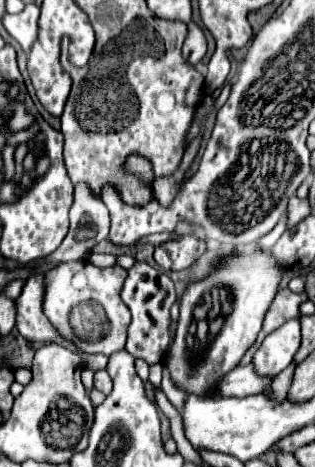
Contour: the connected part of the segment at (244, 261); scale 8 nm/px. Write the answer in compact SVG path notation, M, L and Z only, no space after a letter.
M252 251L252 253L236 253L232 259L228 259L216 273L210 277L190 285L180 299L180 317L178 317L178 329L176 339L170 349L170 357L166 361L166 367L170 371L170 377L174 385L184 391L186 395L194 393L198 397L210 397L210 393L216 389L216 383L230 373L234 367L238 367L242 355L248 351L248 347L256 341L256 335L262 327L264 313L270 305L270 299L276 295L276 287L280 283L280 271L282 267L276 265L276 261L270 257L270 253L264 251Z

